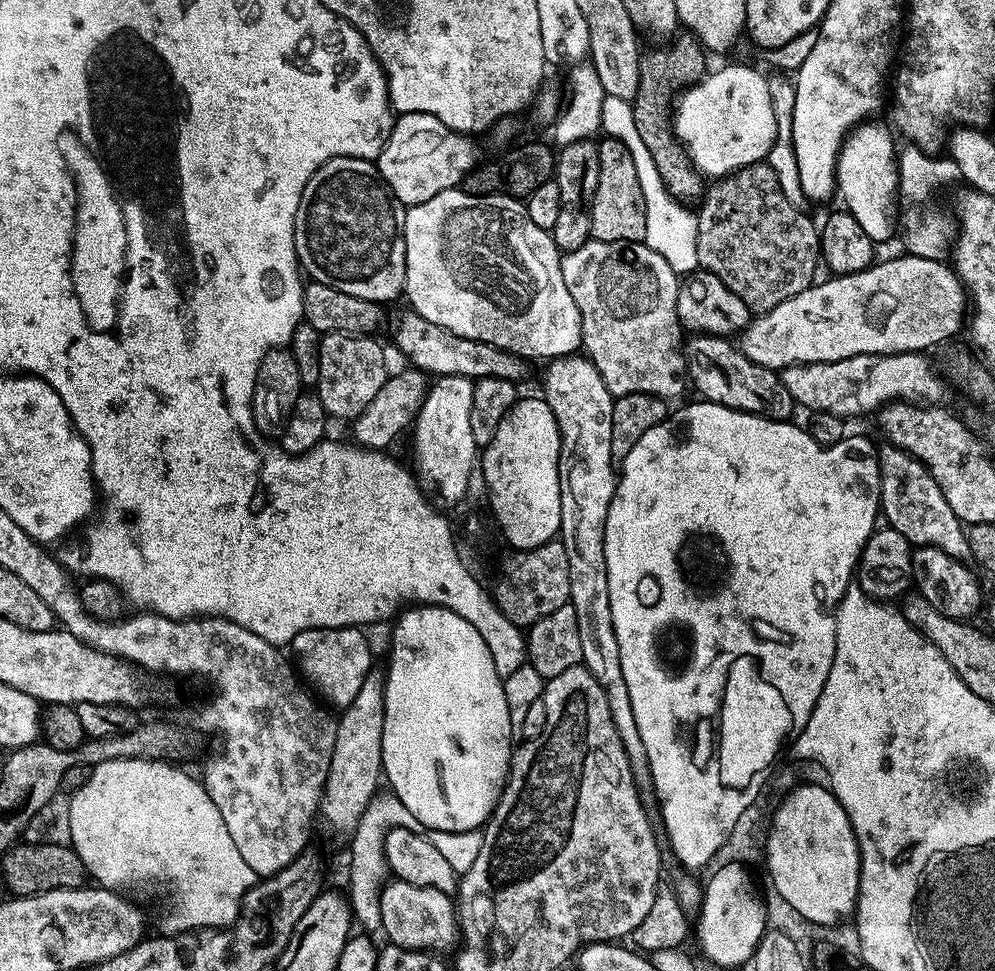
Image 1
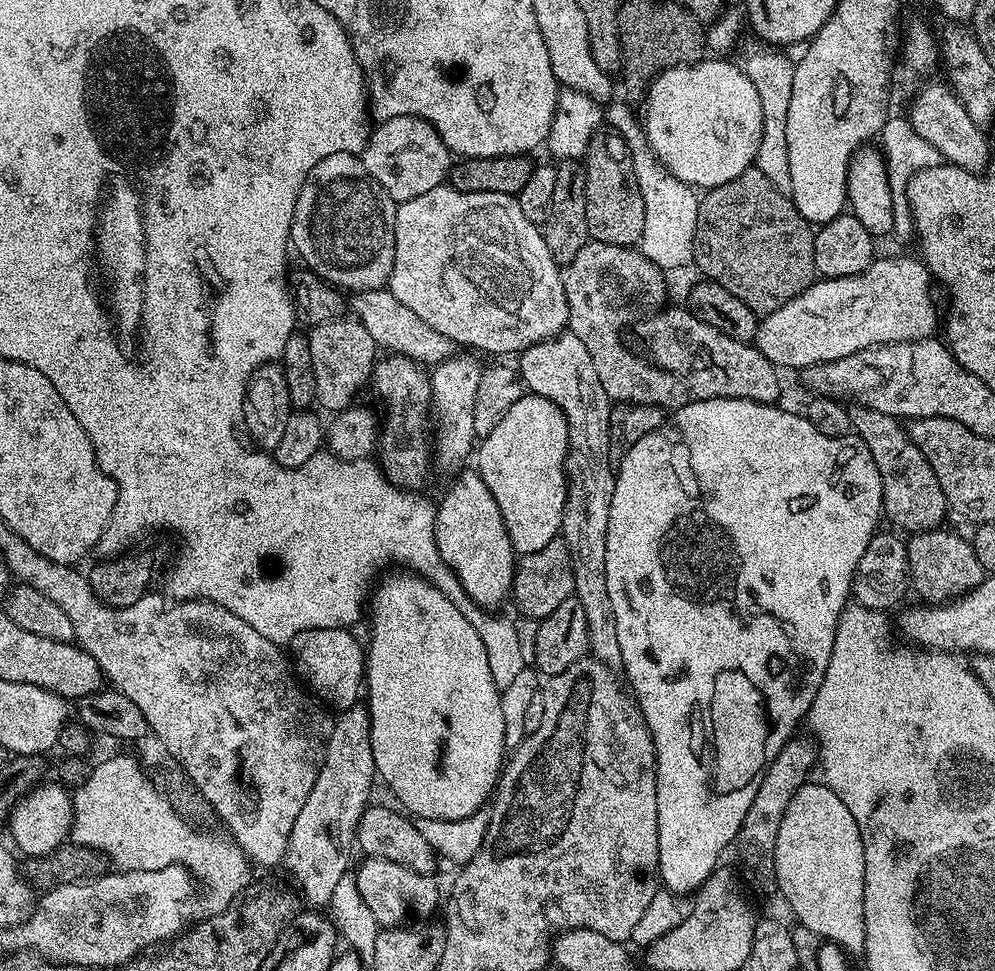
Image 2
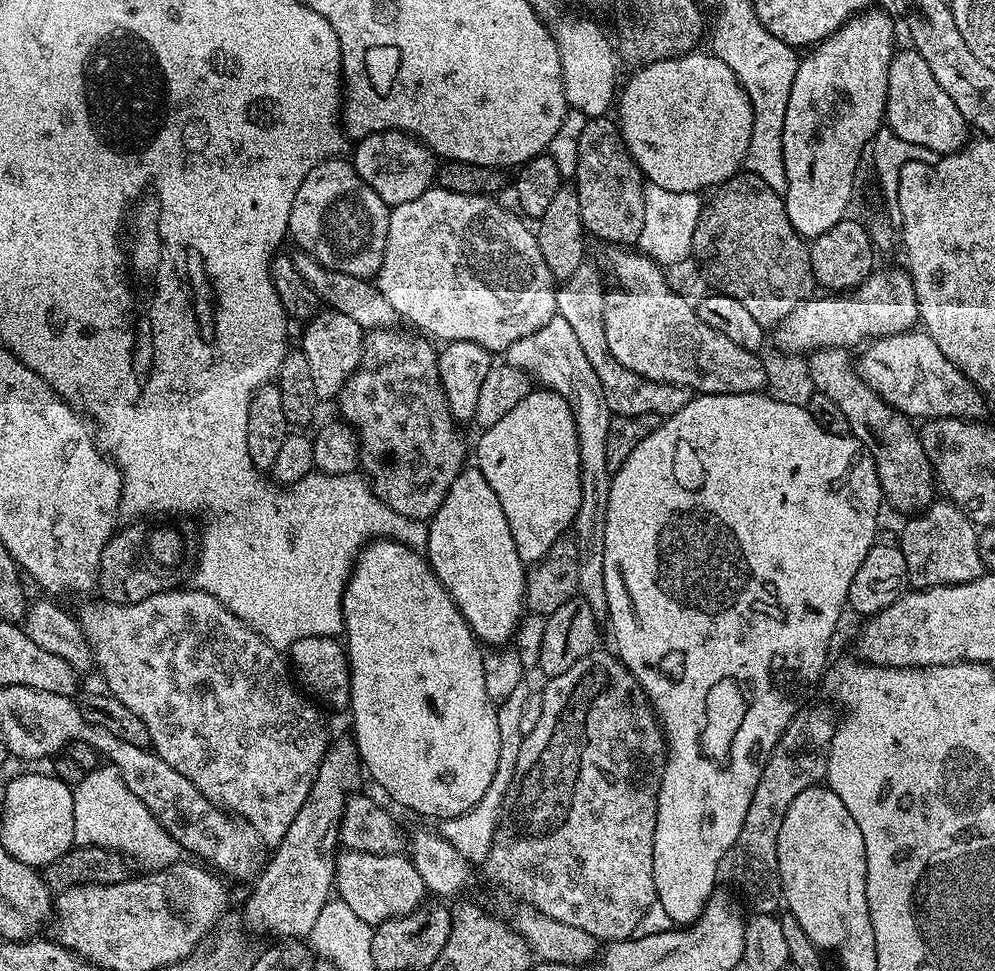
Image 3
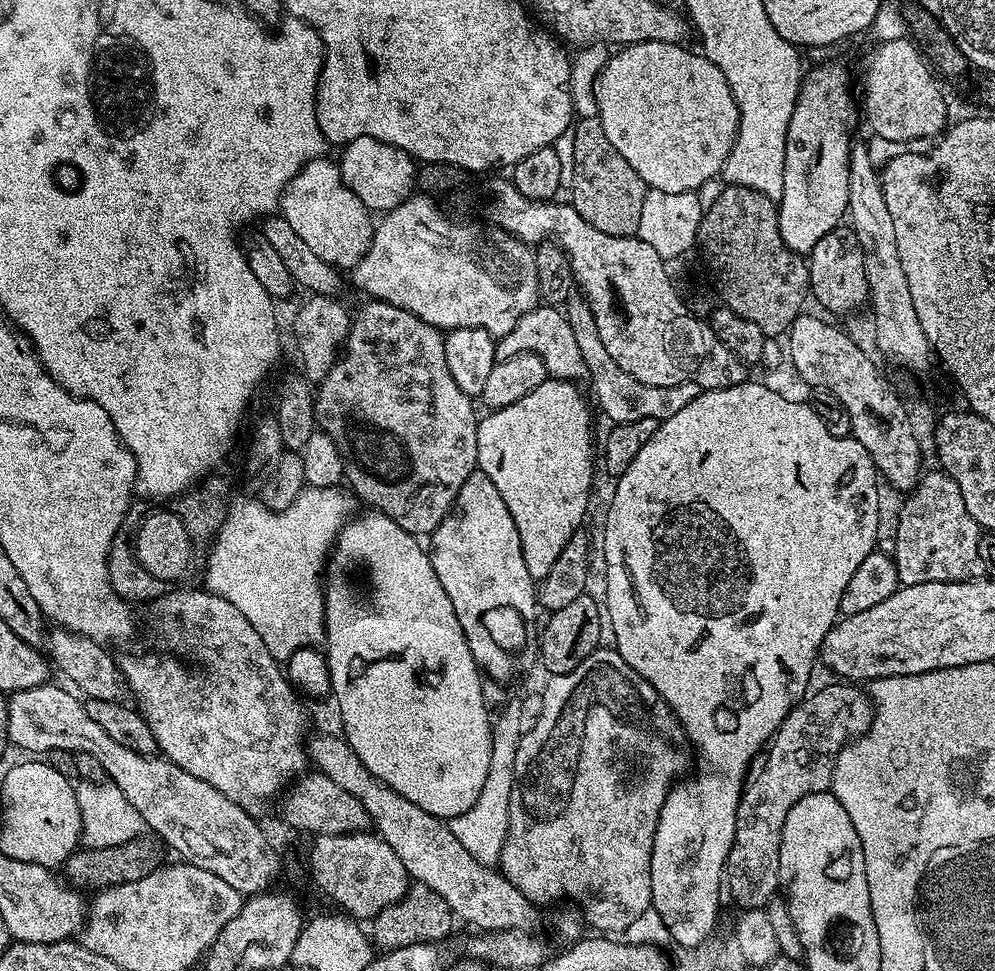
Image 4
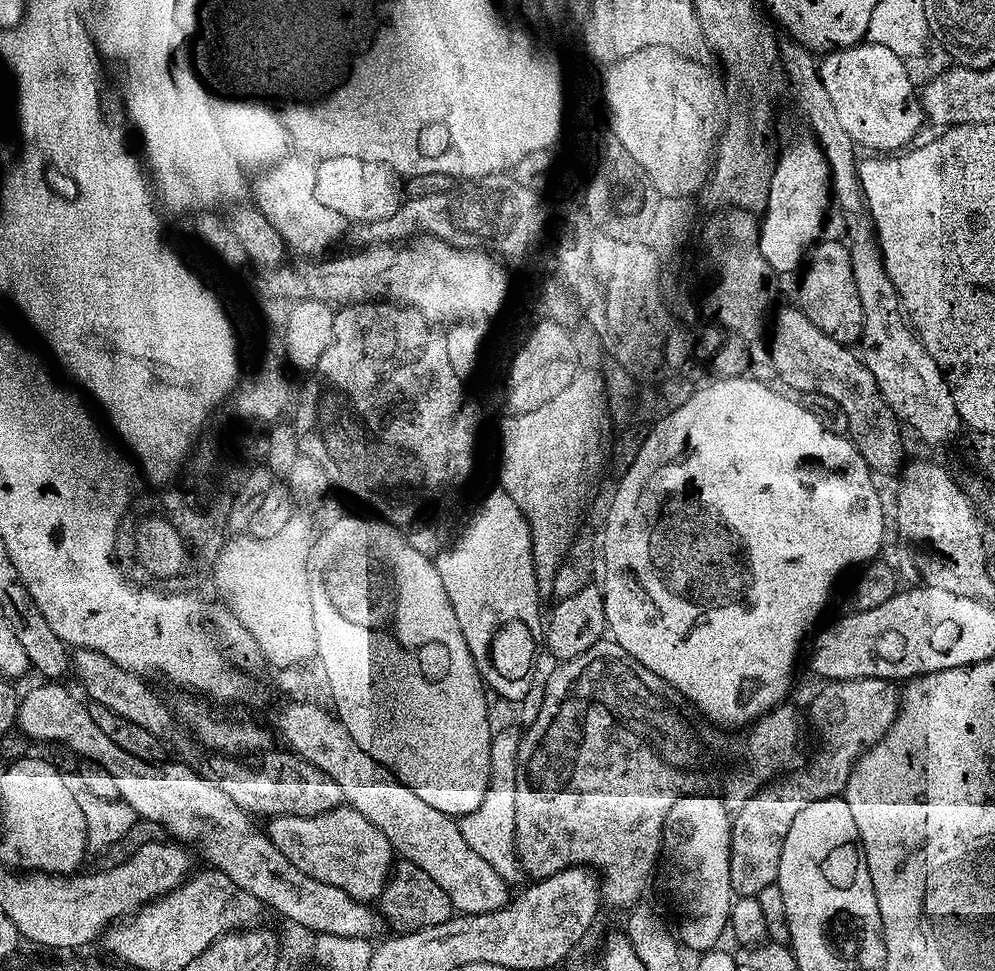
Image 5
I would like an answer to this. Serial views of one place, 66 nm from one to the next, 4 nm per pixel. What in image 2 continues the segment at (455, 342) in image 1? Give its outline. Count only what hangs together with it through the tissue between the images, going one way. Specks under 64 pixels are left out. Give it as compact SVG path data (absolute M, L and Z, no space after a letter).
M387 287L355 293L350 300L350 312L362 326L366 326L370 338L374 338L381 349L389 348L386 349L389 353L405 356L418 365L435 366L454 354L452 340L446 338L446 334L438 334L438 330L434 330L427 322L422 322L422 318L418 318L414 310L402 306L402 302L398 302L398 298L394 298Z

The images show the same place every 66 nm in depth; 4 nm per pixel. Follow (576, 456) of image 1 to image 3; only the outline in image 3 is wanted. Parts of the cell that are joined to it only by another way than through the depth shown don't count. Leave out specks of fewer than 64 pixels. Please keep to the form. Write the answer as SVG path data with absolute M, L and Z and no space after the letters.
M559 314L552 317L552 322L545 328L539 328L534 334L514 342L506 349L507 363L516 368L523 369L529 374L537 374L547 364L552 364L560 356L560 385L558 391L566 398L566 402L572 408L574 422L578 430L578 458L580 459L580 481L582 482L582 502L578 506L576 519L572 521L571 531L578 546L578 596L589 604L593 614L598 618L608 615L608 603L606 602L606 582L604 581L604 539L606 538L606 506L608 495L612 485L613 473L606 466L606 430L610 430L610 422L614 413L606 406L606 394L602 394L602 382L598 382L598 374L594 374L594 366L586 359L586 353L582 351L582 342L578 342L574 330L568 328L567 322Z

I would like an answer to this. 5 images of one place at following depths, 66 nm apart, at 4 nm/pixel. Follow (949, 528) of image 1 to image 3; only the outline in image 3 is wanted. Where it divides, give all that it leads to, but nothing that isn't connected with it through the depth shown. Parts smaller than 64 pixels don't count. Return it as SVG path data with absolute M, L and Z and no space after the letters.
M819 348L816 352L807 357L810 378L813 379L815 391L826 394L842 406L842 414L850 422L850 433L862 445L863 451L868 453L868 459L874 462L876 475L880 483L880 490L883 499L892 508L897 508L904 514L919 514L934 502L934 497L938 492L938 481L932 471L930 458L926 458L926 450L920 441L920 433L917 425L911 419L892 408L875 393L874 390L860 377L854 367L853 357L850 358L849 349L846 348Z

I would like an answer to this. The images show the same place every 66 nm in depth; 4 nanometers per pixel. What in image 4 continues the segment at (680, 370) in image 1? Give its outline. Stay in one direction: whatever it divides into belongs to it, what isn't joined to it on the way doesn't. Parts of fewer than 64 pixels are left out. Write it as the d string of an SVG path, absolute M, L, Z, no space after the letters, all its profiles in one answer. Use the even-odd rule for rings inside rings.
M576 299L567 305L569 308L568 312L566 311L566 328L578 342L578 350L582 350L582 358L588 367L587 379L592 380L593 393L591 392L591 395L594 397L595 407L597 409L600 407L604 411L608 422L625 424L626 422L638 422L638 418L669 420L671 416L678 414L678 410L682 410L682 406L694 402L698 394L695 387L655 388L630 378L630 374L626 374L626 370L622 370L622 366L618 366L618 362L614 362L610 354L606 354L606 346L602 346L602 338L598 334L594 314L589 310L587 303L583 299ZM594 395L596 395L596 400Z

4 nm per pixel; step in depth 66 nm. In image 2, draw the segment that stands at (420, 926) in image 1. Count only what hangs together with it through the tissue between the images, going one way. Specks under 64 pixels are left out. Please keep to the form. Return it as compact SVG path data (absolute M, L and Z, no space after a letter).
M368 858L363 862L365 864L354 872L357 894L374 914L381 929L395 928L398 922L411 921L408 920L411 916L431 917L428 915L436 908L436 884L431 880L433 878L431 875L415 872L389 860Z

